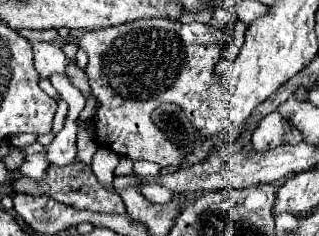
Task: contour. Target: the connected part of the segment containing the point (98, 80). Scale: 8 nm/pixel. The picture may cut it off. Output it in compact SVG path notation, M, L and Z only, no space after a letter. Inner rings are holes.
M145 19L145 21L133 21L119 27L107 27L97 31L85 31L79 39L79 47L87 53L87 77L93 95L97 97L97 113L95 113L95 143L97 147L107 147L115 151L117 155L127 155L131 159L147 159L153 163L159 163L163 167L169 165L183 165L185 161L184 147L173 141L155 123L153 123L153 111L163 103L175 103L179 105L191 125L199 131L202 138L208 138L218 132L215 123L215 115L227 116L229 105L227 97L229 93L215 81L211 82L213 69L217 61L221 59L221 53L225 45L233 39L235 33L235 19L231 19L225 29L217 29L211 23L183 23L183 21L171 21L171 19Z

